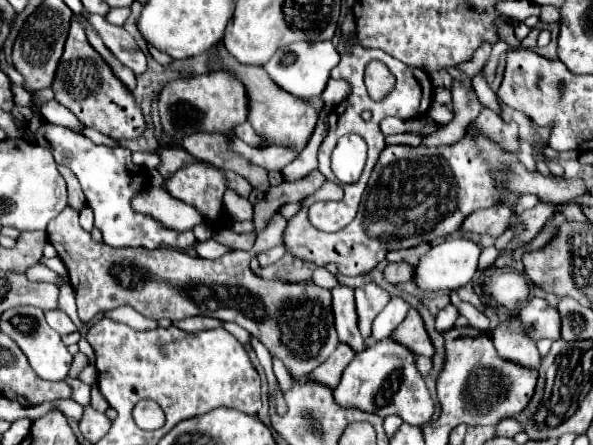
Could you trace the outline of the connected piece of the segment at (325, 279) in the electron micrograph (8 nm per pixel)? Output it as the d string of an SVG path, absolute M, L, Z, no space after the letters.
M317 267L315 271L313 271L313 275L311 275L311 281L315 283L315 285L321 285L321 287L327 287L327 289L333 289L339 281L335 279L335 275L331 275L325 267Z

